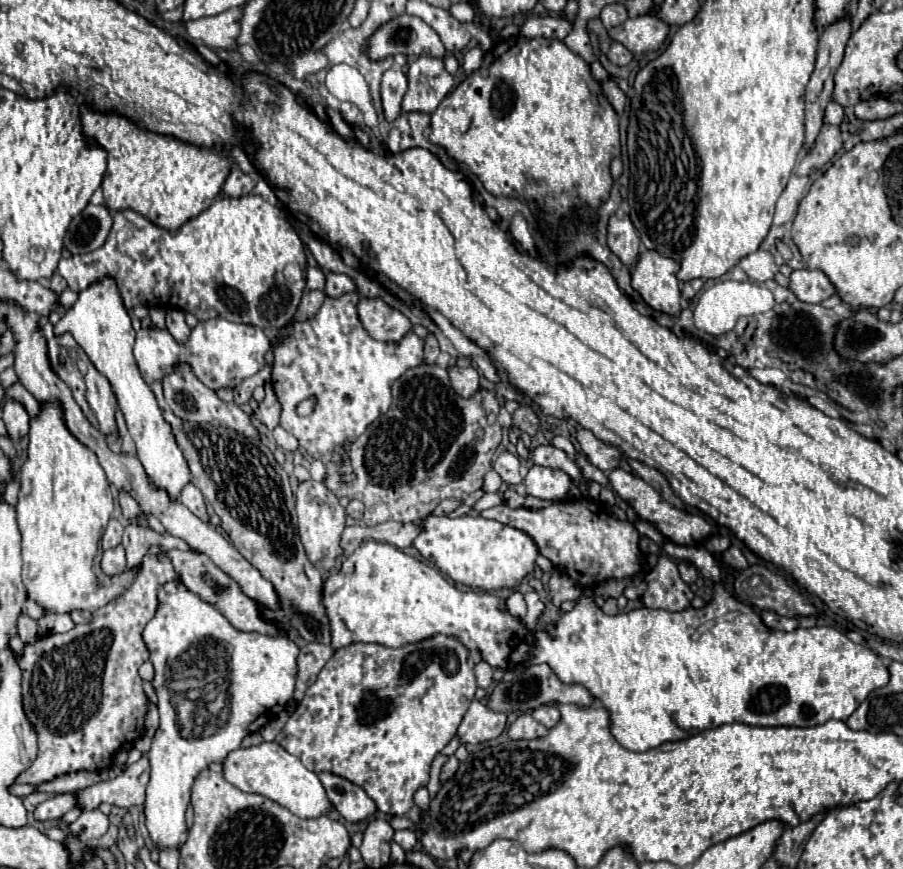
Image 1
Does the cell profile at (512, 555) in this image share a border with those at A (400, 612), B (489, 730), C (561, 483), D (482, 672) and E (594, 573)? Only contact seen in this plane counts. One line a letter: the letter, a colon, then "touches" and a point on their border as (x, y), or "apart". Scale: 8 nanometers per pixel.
A: touches (441, 572)
B: apart
C: apart
D: apart
E: touches (514, 527)

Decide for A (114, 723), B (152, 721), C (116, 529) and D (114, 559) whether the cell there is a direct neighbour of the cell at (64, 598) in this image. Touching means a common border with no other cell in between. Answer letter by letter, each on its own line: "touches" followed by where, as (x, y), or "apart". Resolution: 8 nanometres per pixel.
A: touches (121, 593)
B: apart
C: touches (103, 533)
D: touches (104, 572)

